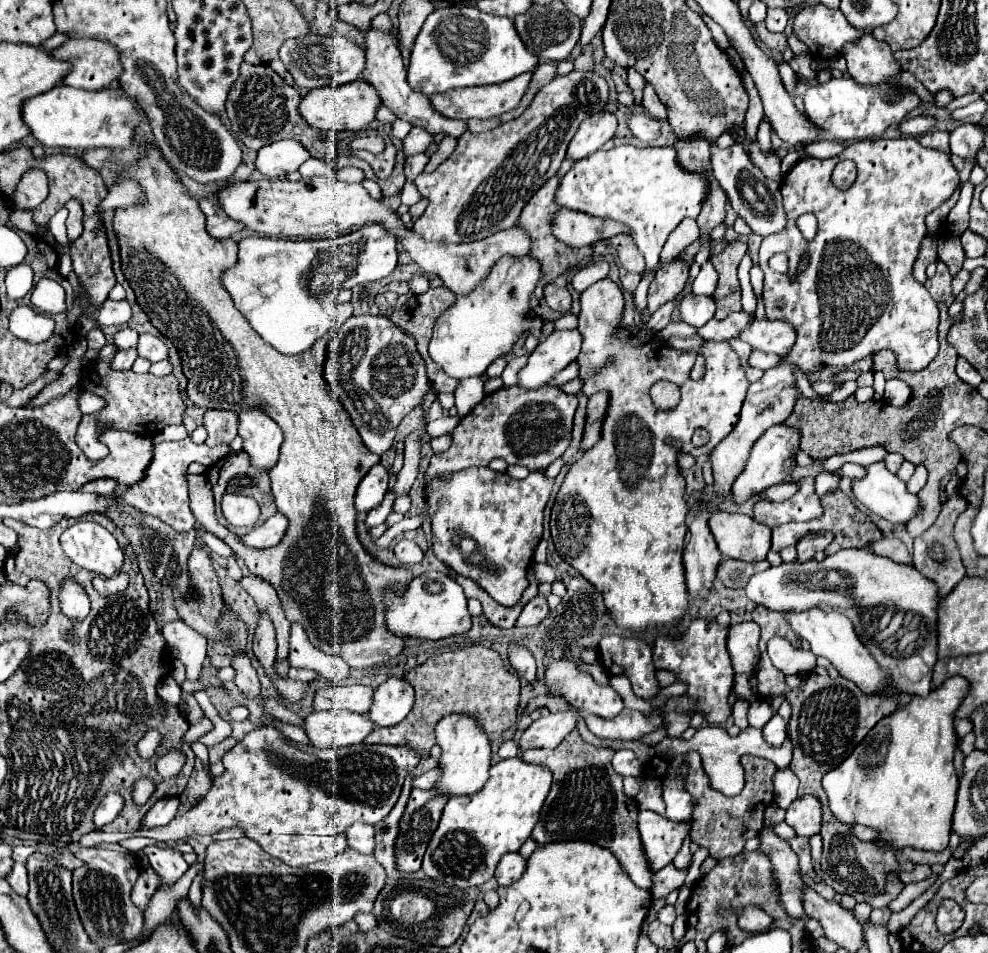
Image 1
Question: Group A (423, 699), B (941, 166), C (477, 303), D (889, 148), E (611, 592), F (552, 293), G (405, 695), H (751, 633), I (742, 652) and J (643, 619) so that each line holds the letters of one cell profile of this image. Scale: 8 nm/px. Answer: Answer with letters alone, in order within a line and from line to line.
A
B D
C
E J
F
G
H I

